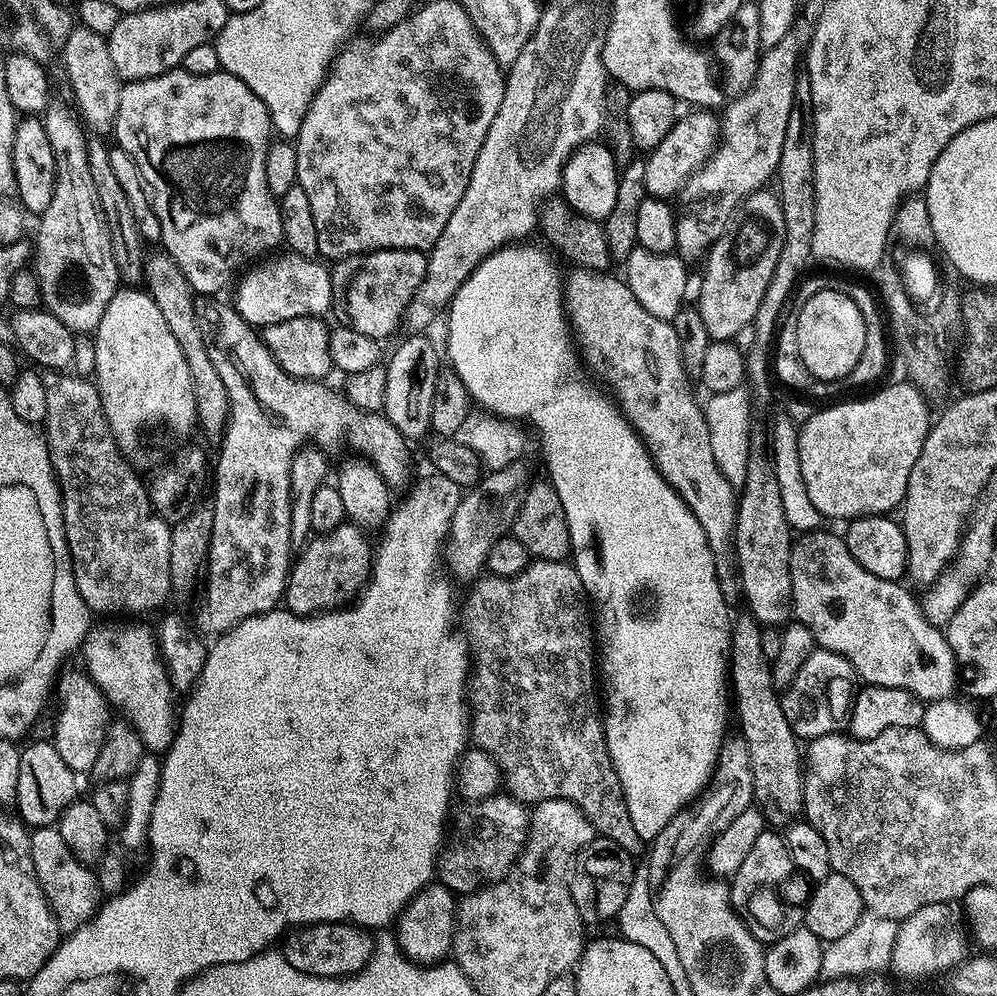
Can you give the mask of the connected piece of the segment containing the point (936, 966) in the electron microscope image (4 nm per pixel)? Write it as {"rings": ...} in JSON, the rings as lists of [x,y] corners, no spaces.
{"rings":[[[947,900],[922,906],[899,921],[894,942],[891,971],[900,976],[940,976],[960,967],[969,955],[970,933],[966,927],[963,907]]]}

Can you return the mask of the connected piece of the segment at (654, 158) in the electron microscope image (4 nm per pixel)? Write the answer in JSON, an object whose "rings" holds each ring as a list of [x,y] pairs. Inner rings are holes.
{"rings":[[[692,110],[689,116],[681,115],[674,122],[670,134],[658,142],[658,146],[647,153],[644,165],[646,166],[646,190],[648,196],[657,200],[668,200],[675,197],[683,188],[685,181],[692,173],[708,159],[714,143],[718,138],[718,120],[711,111]]]}

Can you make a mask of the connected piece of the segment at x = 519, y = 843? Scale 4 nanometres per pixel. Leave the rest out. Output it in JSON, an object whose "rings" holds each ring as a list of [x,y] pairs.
{"rings":[[[495,794],[484,800],[473,800],[460,804],[461,808],[451,813],[450,823],[446,828],[446,839],[436,854],[435,875],[439,883],[445,884],[453,894],[467,894],[485,888],[487,884],[497,884],[508,875],[515,864],[520,851],[524,848],[528,836],[529,809],[520,801],[507,794]]]}

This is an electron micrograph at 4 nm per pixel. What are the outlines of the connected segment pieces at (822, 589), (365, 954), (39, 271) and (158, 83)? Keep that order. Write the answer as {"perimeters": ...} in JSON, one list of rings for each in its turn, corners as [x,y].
{"perimeters":[[[[808,532],[793,539],[790,550],[792,611],[795,619],[814,634],[817,645],[845,657],[865,685],[903,688],[924,702],[949,699],[953,695],[954,682],[958,680],[953,652],[945,633],[925,618],[917,597],[915,600],[904,586],[894,580],[878,578],[878,574],[870,574],[870,570],[858,566],[843,535]]],[[[347,922],[305,924],[287,933],[282,951],[286,962],[290,962],[294,970],[302,970],[302,974],[353,976],[368,965],[373,943],[373,937],[365,929]]],[[[49,99],[42,113],[46,138],[50,138],[50,150],[54,150],[56,181],[50,206],[38,216],[40,229],[34,239],[34,271],[38,286],[42,286],[46,311],[73,333],[88,334],[96,329],[102,314],[106,314],[106,306],[110,306],[110,298],[114,298],[122,281],[114,262],[106,214],[102,214],[102,202],[98,202],[90,175],[90,136],[75,107],[65,100]]],[[[183,67],[173,68],[170,72],[164,72],[160,76],[151,76],[145,80],[129,80],[120,89],[115,136],[115,143],[122,150],[126,150],[126,154],[130,154],[130,158],[134,158],[134,162],[138,162],[138,170],[142,170],[142,178],[148,186],[148,195],[152,197],[152,205],[158,214],[158,222],[162,226],[160,244],[166,255],[174,258],[174,262],[178,262],[193,293],[220,294],[228,283],[230,283],[229,285],[233,283],[234,277],[237,275],[236,267],[239,264],[247,265],[281,247],[284,235],[282,234],[280,205],[277,197],[272,196],[266,186],[266,154],[274,136],[274,129],[272,120],[268,117],[268,108],[260,101],[258,94],[254,94],[254,90],[250,90],[250,86],[246,86],[246,82],[242,82],[234,74],[223,70],[199,76],[184,71]]]]}

